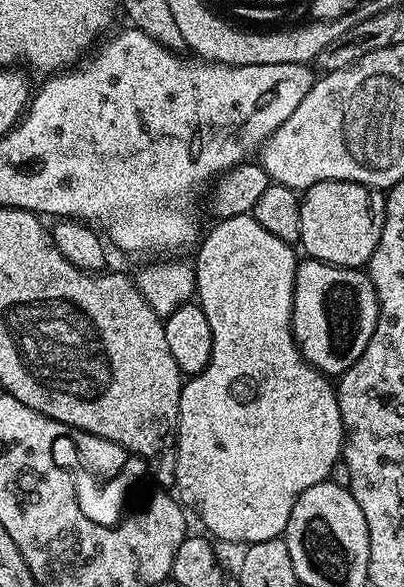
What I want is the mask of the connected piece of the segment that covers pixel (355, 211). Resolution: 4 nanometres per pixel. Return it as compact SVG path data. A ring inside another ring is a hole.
M325 181L305 190L300 200L300 245L306 248L307 258L343 265L345 269L357 269L369 262L376 243L380 243L380 231L384 231L386 193L383 190L355 181Z

